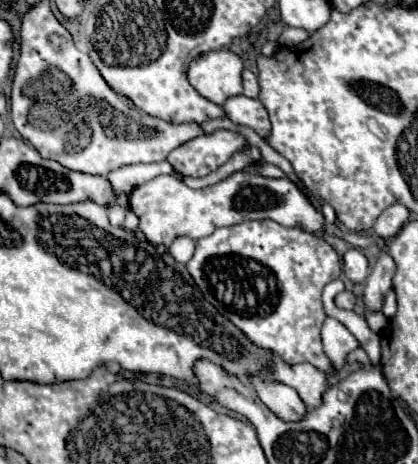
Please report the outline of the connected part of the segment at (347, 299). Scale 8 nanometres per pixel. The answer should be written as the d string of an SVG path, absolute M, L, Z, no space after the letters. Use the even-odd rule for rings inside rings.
M342 291L338 297L336 297L336 305L340 309L354 309L356 305L356 295L350 293L350 291Z

